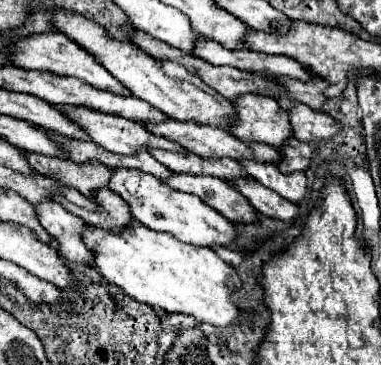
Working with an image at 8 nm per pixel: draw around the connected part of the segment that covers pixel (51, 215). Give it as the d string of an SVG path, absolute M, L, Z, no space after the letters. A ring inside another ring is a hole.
M41 202L41 206L35 206L35 210L41 226L45 226L45 230L57 238L59 252L65 260L93 266L95 252L83 242L87 224L79 216L67 212L59 202Z

